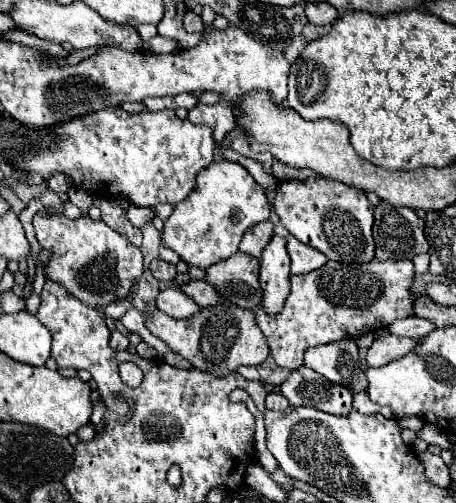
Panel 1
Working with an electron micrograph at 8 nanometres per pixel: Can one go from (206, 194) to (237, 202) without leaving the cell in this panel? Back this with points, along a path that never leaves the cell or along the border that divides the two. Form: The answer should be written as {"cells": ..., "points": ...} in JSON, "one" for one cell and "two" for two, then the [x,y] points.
{"cells":"one","points":[[222,199]]}

